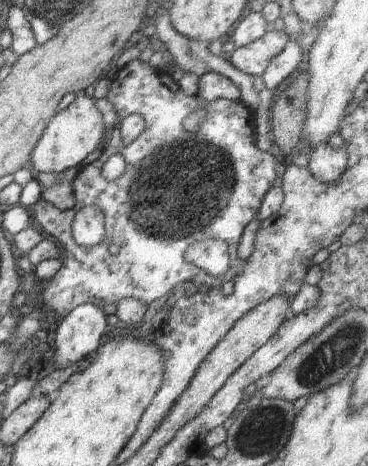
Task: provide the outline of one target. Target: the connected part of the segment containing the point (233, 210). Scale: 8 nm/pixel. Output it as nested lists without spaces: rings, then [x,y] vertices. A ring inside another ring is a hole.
[[[138,59],[119,69],[117,75],[109,81],[106,98],[115,108],[119,119],[129,114],[142,115],[145,119],[145,130],[135,141],[124,145],[119,121],[117,122],[111,141],[107,148],[102,150],[101,157],[85,169],[81,169],[81,173],[78,173],[73,181],[75,207],[62,211],[41,198],[30,210],[32,223],[61,249],[62,267],[47,283],[41,298],[44,300],[44,306],[64,318],[72,313],[73,309],[88,302],[97,303],[102,307],[105,304],[118,305],[120,300],[132,298],[149,306],[156,300],[169,297],[171,293],[181,294],[186,283],[195,286],[195,294],[203,286],[220,293],[222,286],[233,281],[245,268],[247,260],[241,260],[237,255],[241,236],[247,224],[256,217],[264,196],[273,186],[277,178],[275,167],[281,159],[276,152],[262,152],[256,147],[254,112],[240,100],[217,99],[209,102],[199,95],[189,97],[175,83],[170,73],[160,72],[159,69]],[[203,109],[207,111],[207,115],[199,123],[197,131],[185,131],[183,120],[191,113]],[[118,153],[125,158],[127,167],[118,179],[107,181],[101,175],[102,166],[109,157]],[[88,206],[97,207],[104,214],[106,232],[103,242],[91,248],[77,245],[72,237],[72,224],[76,214]],[[209,239],[223,241],[228,246],[231,267],[219,278],[213,278],[208,272],[184,259],[187,249],[192,244],[196,245]],[[110,245],[119,247],[117,255],[109,253]]]

